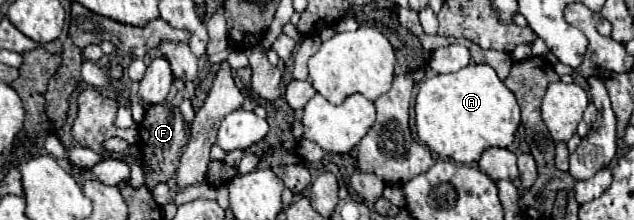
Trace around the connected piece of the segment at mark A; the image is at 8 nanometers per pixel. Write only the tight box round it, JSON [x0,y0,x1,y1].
[416,62,520,164]

